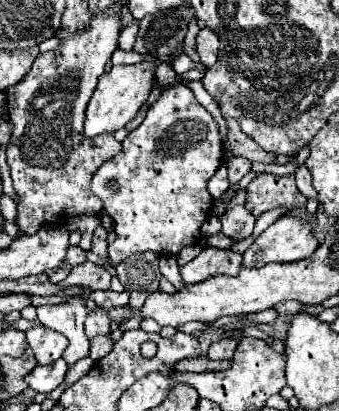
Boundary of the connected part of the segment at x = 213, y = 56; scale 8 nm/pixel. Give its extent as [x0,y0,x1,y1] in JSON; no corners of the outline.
[195,29,219,67]

